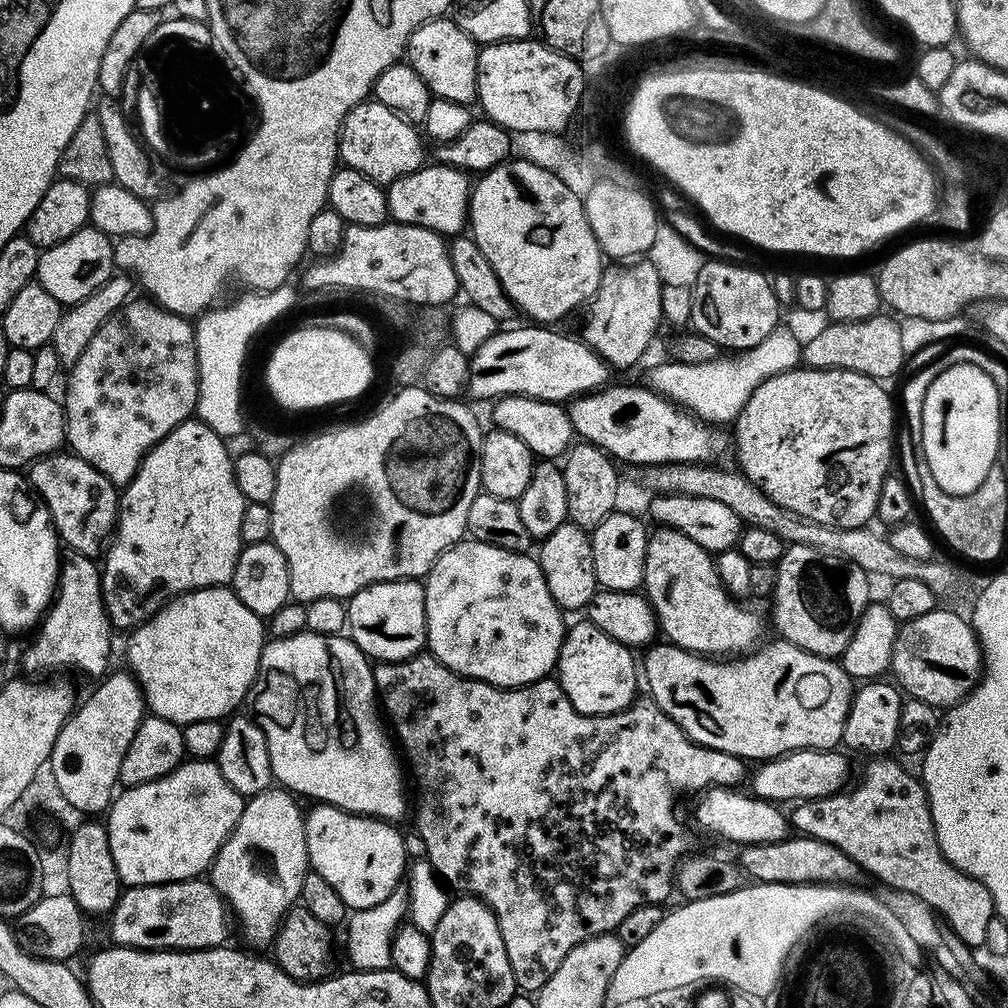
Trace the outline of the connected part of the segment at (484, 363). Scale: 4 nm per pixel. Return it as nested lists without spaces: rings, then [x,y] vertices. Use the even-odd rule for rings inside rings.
[[[525,324],[496,331],[471,355],[467,393],[487,402],[501,396],[520,395],[535,400],[571,402],[577,396],[598,392],[609,383],[610,366],[588,344],[555,332],[555,327]]]

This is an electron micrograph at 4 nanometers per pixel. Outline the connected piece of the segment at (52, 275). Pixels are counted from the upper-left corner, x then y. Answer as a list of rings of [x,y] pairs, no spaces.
[[[91,226],[80,228],[70,234],[66,242],[58,242],[58,246],[50,246],[41,251],[35,283],[46,286],[46,291],[54,294],[61,306],[82,302],[82,298],[98,290],[98,286],[102,286],[114,274],[113,247],[113,241],[105,232],[99,232]]]

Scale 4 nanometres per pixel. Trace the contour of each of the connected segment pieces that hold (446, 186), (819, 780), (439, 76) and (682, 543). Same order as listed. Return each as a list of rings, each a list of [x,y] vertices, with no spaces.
[[[439,162],[425,163],[414,174],[406,174],[387,185],[388,216],[397,224],[427,228],[444,238],[451,238],[465,231],[468,224],[468,197],[470,180],[458,168]]]
[[[807,748],[797,752],[787,752],[774,760],[763,761],[757,768],[760,769],[752,776],[751,795],[773,802],[781,802],[780,800],[803,802],[835,796],[849,783],[848,760],[840,750]]]
[[[435,18],[420,24],[408,35],[407,63],[426,82],[433,97],[450,98],[452,102],[471,105],[476,100],[478,82],[478,45],[458,27],[455,19]]]
[[[660,526],[648,538],[643,595],[647,596],[667,643],[709,658],[736,658],[755,649],[760,640],[760,616],[739,608],[716,573],[713,553],[676,529]]]

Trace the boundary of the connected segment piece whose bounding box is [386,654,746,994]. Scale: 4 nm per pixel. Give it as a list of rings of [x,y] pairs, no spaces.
[[[421,654],[421,655],[418,655],[418,656],[411,656],[411,657],[410,657],[410,659],[409,659],[409,660],[397,660],[397,661],[395,661],[395,662],[392,662],[392,663],[389,663],[389,664],[388,664],[388,665],[387,665],[387,668],[388,668],[388,712],[387,712],[387,708],[386,708],[386,716],[389,716],[389,718],[390,718],[390,719],[392,719],[392,728],[393,728],[393,729],[392,729],[392,728],[391,728],[391,731],[392,731],[392,732],[393,732],[393,733],[394,733],[394,736],[395,736],[395,732],[394,732],[394,731],[396,731],[396,736],[397,736],[397,737],[396,737],[396,736],[395,736],[395,739],[396,739],[396,740],[397,740],[397,741],[398,741],[398,748],[399,748],[399,751],[400,751],[400,752],[401,752],[401,753],[402,753],[402,756],[403,756],[403,759],[404,759],[404,760],[405,760],[405,761],[406,761],[406,768],[407,768],[407,771],[408,771],[408,772],[409,772],[409,773],[410,773],[410,776],[411,776],[411,772],[410,772],[410,771],[412,771],[412,776],[413,776],[413,778],[414,778],[414,779],[416,779],[416,796],[415,796],[415,792],[414,792],[414,816],[415,816],[415,812],[416,812],[416,832],[417,832],[417,834],[418,834],[418,835],[420,835],[420,840],[421,840],[421,842],[422,842],[422,843],[424,843],[424,852],[425,852],[425,853],[424,853],[424,852],[423,852],[423,855],[424,855],[424,856],[425,856],[425,857],[426,857],[426,859],[427,859],[427,861],[428,861],[428,862],[429,862],[429,864],[431,864],[431,865],[432,865],[432,869],[433,869],[433,871],[434,871],[434,872],[435,872],[435,875],[436,875],[436,876],[437,876],[437,877],[439,877],[439,879],[440,879],[440,880],[441,880],[441,881],[443,881],[443,883],[444,883],[444,884],[445,884],[445,885],[447,885],[447,887],[448,887],[448,888],[449,888],[449,889],[452,889],[452,888],[457,888],[457,890],[458,890],[458,891],[460,891],[460,892],[465,892],[465,894],[466,894],[466,895],[468,895],[468,896],[477,896],[477,898],[478,898],[478,899],[480,899],[480,900],[485,900],[485,902],[486,902],[486,903],[488,903],[488,906],[486,906],[486,908],[487,908],[487,911],[488,911],[488,912],[489,912],[489,913],[492,913],[492,914],[493,914],[493,915],[495,915],[495,916],[496,916],[496,920],[497,920],[497,924],[498,924],[498,930],[500,930],[500,931],[501,931],[501,936],[502,936],[502,940],[503,940],[503,942],[505,942],[505,946],[506,946],[506,955],[507,955],[507,957],[508,957],[508,959],[509,959],[509,962],[510,962],[510,968],[511,968],[511,969],[512,969],[512,971],[513,971],[513,974],[514,974],[514,982],[515,982],[515,983],[516,983],[516,986],[517,986],[517,989],[519,989],[519,991],[520,991],[520,992],[521,992],[521,993],[524,993],[524,994],[535,994],[535,993],[538,993],[538,992],[540,992],[540,991],[541,991],[541,990],[542,990],[542,986],[546,986],[546,982],[547,982],[547,981],[548,981],[548,979],[550,979],[550,977],[551,977],[551,976],[552,976],[552,975],[553,975],[553,974],[554,974],[554,970],[558,970],[558,966],[562,966],[562,958],[566,958],[566,954],[570,954],[570,950],[574,950],[574,946],[578,946],[578,945],[579,945],[579,944],[581,944],[581,943],[582,943],[582,942],[586,942],[586,941],[587,941],[587,940],[589,940],[589,939],[590,939],[590,938],[594,938],[594,937],[595,937],[595,936],[607,936],[607,935],[609,935],[609,934],[612,934],[612,933],[615,933],[615,930],[616,930],[616,928],[617,928],[617,926],[618,926],[618,925],[619,925],[619,924],[621,924],[621,923],[622,923],[622,921],[624,921],[624,920],[625,920],[625,919],[626,919],[626,918],[627,918],[627,917],[628,917],[628,916],[629,916],[629,914],[630,914],[630,913],[632,913],[632,911],[634,911],[634,910],[638,910],[638,906],[646,906],[646,905],[647,905],[647,904],[658,904],[658,905],[663,905],[663,904],[664,904],[664,903],[665,903],[665,901],[664,901],[664,899],[666,899],[666,898],[667,898],[667,896],[668,896],[668,895],[670,895],[670,894],[671,894],[671,895],[673,895],[673,892],[674,892],[674,873],[675,873],[675,871],[676,871],[676,865],[677,865],[677,864],[679,864],[679,863],[680,863],[680,861],[681,861],[681,860],[683,860],[683,859],[684,859],[684,857],[685,857],[685,855],[686,855],[686,849],[684,849],[684,839],[686,839],[686,838],[687,838],[687,836],[688,836],[688,832],[687,832],[687,830],[686,830],[686,829],[684,829],[684,824],[683,824],[683,822],[682,822],[682,821],[680,821],[680,820],[679,820],[679,818],[678,818],[678,817],[676,817],[676,799],[678,799],[678,798],[679,798],[679,796],[680,796],[680,795],[682,795],[682,794],[683,794],[683,792],[696,792],[696,793],[695,793],[695,794],[700,794],[700,793],[703,793],[703,792],[704,792],[704,791],[705,791],[705,790],[707,790],[707,789],[710,789],[710,788],[715,788],[715,787],[717,787],[717,788],[723,788],[723,789],[731,789],[731,788],[732,788],[732,787],[733,787],[733,786],[736,786],[736,785],[739,785],[739,784],[736,784],[736,783],[738,783],[738,782],[739,782],[739,780],[740,780],[740,779],[742,779],[742,778],[743,778],[743,776],[744,776],[744,768],[746,768],[746,764],[745,764],[745,761],[743,761],[743,760],[741,760],[741,759],[740,759],[740,757],[738,757],[738,756],[731,756],[731,755],[730,755],[730,754],[726,754],[726,753],[725,753],[725,752],[719,752],[719,751],[718,751],[718,750],[714,750],[714,749],[713,749],[713,748],[703,748],[703,747],[702,747],[702,745],[701,745],[701,744],[694,744],[694,743],[692,743],[692,741],[691,741],[691,740],[689,740],[689,739],[688,739],[688,736],[687,736],[687,735],[686,735],[686,734],[685,734],[685,733],[684,733],[684,732],[683,732],[683,731],[682,731],[682,729],[680,729],[680,728],[679,728],[679,727],[678,727],[678,726],[677,726],[677,725],[676,725],[676,723],[675,723],[675,722],[673,722],[673,720],[672,720],[672,719],[670,719],[670,717],[668,717],[668,716],[667,716],[667,715],[666,715],[666,713],[665,713],[665,712],[664,712],[664,711],[662,711],[662,710],[661,710],[661,708],[659,708],[659,707],[658,707],[658,705],[657,705],[657,704],[654,704],[654,703],[652,703],[652,701],[651,701],[651,699],[648,699],[648,698],[640,698],[640,699],[637,699],[637,700],[636,700],[636,701],[635,701],[635,703],[633,703],[633,705],[632,705],[632,707],[631,707],[631,708],[623,708],[623,709],[622,709],[622,711],[621,711],[621,712],[615,712],[615,713],[614,713],[614,714],[610,714],[610,715],[609,715],[609,716],[584,716],[584,715],[582,715],[582,714],[581,714],[581,712],[575,712],[575,710],[573,710],[573,708],[572,708],[572,707],[571,707],[571,706],[570,706],[570,698],[566,698],[566,694],[565,694],[565,693],[564,693],[564,691],[563,691],[563,690],[562,690],[562,686],[561,686],[561,685],[560,685],[560,681],[559,681],[559,680],[557,680],[557,679],[555,679],[555,678],[545,678],[545,679],[543,679],[543,680],[539,680],[539,681],[538,681],[538,682],[534,682],[534,683],[533,683],[533,684],[527,684],[527,685],[526,685],[526,686],[525,686],[525,688],[496,688],[496,687],[495,687],[495,686],[494,686],[494,685],[492,685],[492,684],[487,684],[487,683],[486,683],[486,682],[482,682],[482,681],[481,681],[481,680],[471,680],[471,678],[470,678],[470,677],[468,677],[468,676],[459,676],[459,674],[458,674],[458,673],[456,673],[456,672],[455,672],[455,671],[454,671],[454,670],[450,670],[450,669],[449,669],[449,668],[447,668],[447,667],[446,667],[446,665],[444,665],[444,664],[443,664],[443,663],[442,663],[442,662],[438,662],[438,658],[437,658],[437,657],[436,657],[436,656],[434,656],[434,655],[431,655],[431,654]]]

